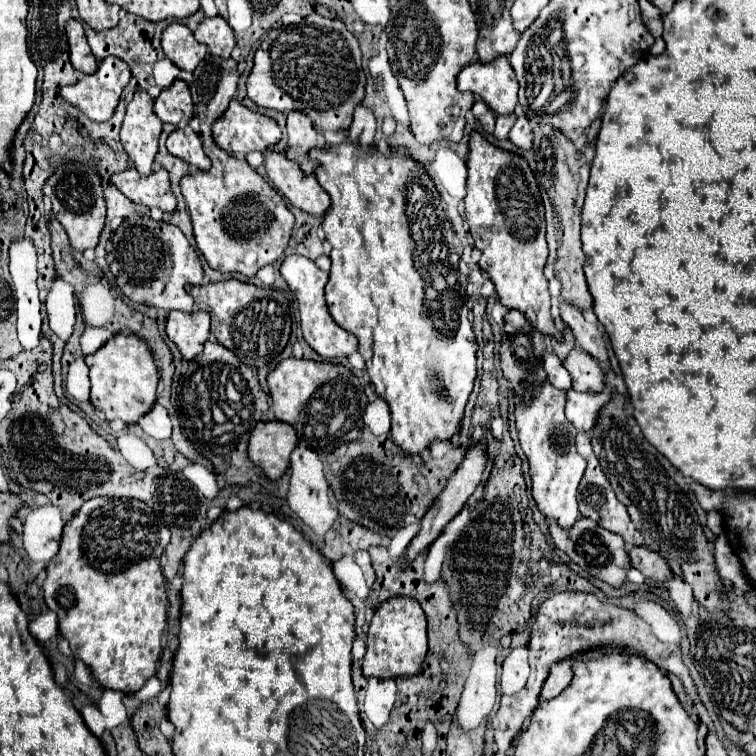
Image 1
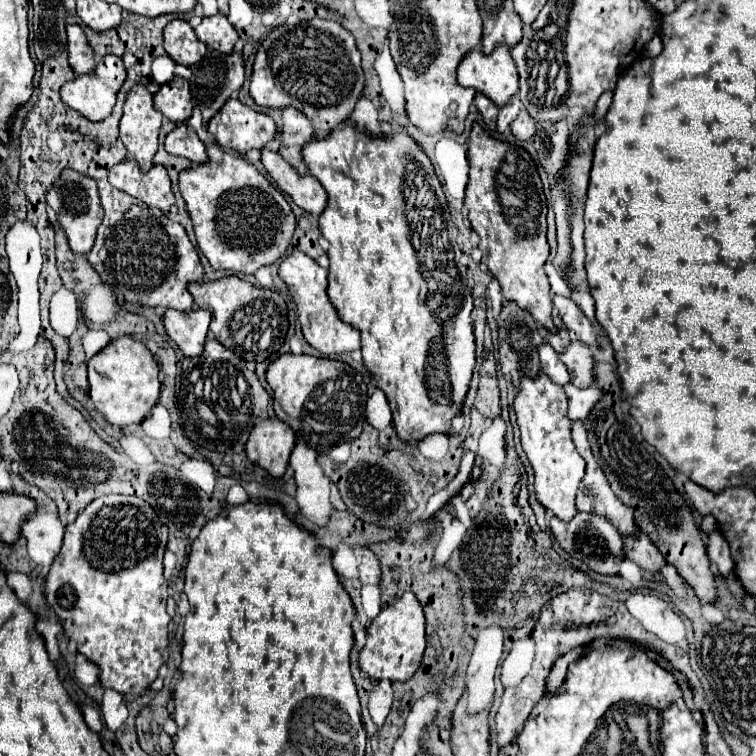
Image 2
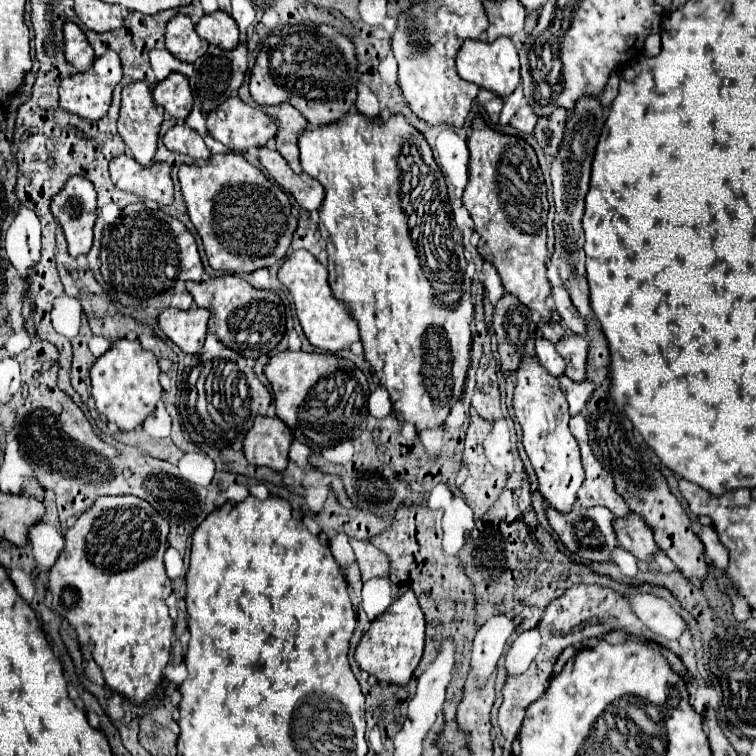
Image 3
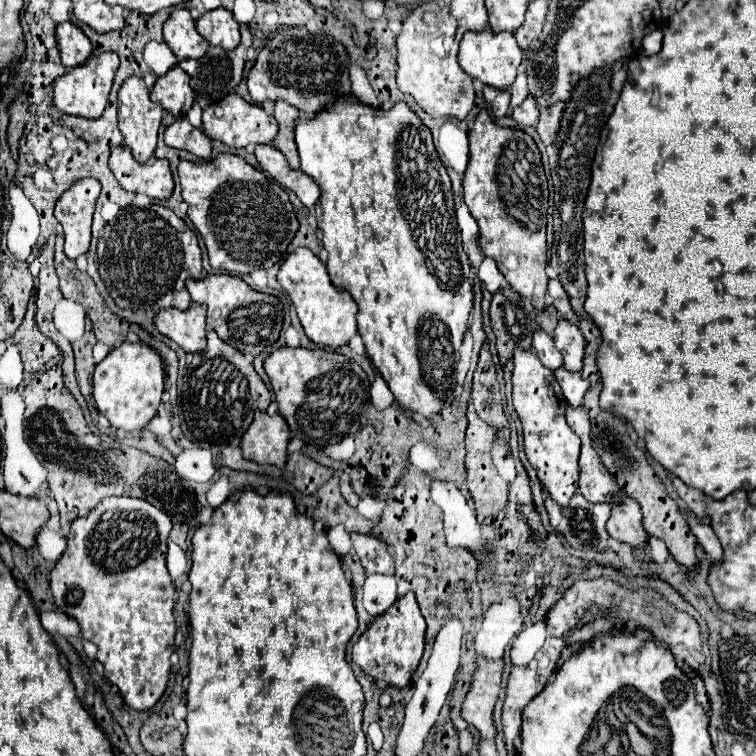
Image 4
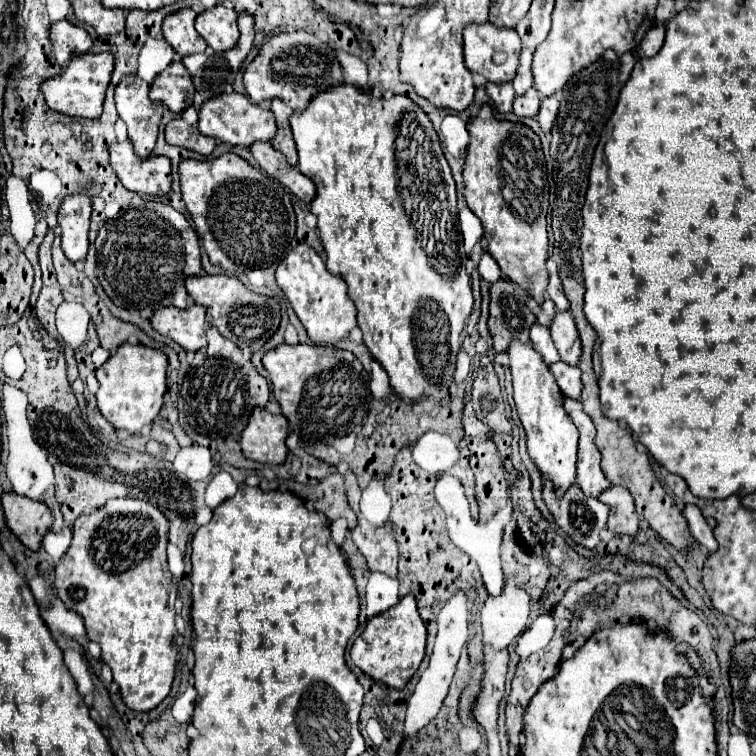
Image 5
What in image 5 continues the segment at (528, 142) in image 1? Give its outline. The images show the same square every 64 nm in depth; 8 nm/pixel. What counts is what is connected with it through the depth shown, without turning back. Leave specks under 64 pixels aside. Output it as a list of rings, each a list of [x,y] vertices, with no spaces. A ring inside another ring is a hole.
[[[530,88],[524,96],[518,96],[516,100],[514,100],[514,114],[518,116],[518,118],[534,118],[536,116],[536,112],[538,112],[538,108],[540,108],[540,96],[538,96],[538,92],[534,90],[534,88]]]

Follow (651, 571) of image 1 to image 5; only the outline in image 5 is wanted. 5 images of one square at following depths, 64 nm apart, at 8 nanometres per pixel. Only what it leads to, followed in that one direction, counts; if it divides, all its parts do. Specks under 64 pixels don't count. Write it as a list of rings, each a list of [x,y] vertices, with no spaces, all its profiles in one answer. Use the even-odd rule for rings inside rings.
[[[612,486],[610,490],[598,496],[600,502],[610,506],[608,528],[614,536],[630,536],[634,538],[640,530],[640,518],[634,508],[632,494],[622,486]]]

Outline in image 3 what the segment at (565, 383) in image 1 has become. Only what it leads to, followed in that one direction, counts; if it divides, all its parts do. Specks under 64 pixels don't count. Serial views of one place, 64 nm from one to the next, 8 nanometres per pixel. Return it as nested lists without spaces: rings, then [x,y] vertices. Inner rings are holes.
[[[544,338],[536,340],[536,356],[540,360],[540,364],[556,378],[560,378],[564,374],[564,360],[560,358],[560,354],[556,352],[554,344],[550,344]]]

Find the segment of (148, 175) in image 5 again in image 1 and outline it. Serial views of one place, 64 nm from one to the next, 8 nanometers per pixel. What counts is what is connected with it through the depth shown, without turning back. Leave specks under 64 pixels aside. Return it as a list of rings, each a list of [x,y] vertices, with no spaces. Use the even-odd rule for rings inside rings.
[[[126,168],[112,176],[112,184],[136,204],[144,204],[148,208],[156,206],[162,212],[176,210],[176,196],[170,190],[168,172],[164,168],[152,172],[148,178],[142,178],[136,168]]]

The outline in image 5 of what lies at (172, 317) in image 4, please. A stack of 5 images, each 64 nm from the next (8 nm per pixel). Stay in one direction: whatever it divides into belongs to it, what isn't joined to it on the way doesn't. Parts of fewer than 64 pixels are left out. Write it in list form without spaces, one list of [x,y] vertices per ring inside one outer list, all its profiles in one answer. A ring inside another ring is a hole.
[[[194,304],[186,310],[176,306],[160,308],[152,316],[152,328],[176,344],[180,344],[188,352],[196,352],[206,344],[206,307]]]

